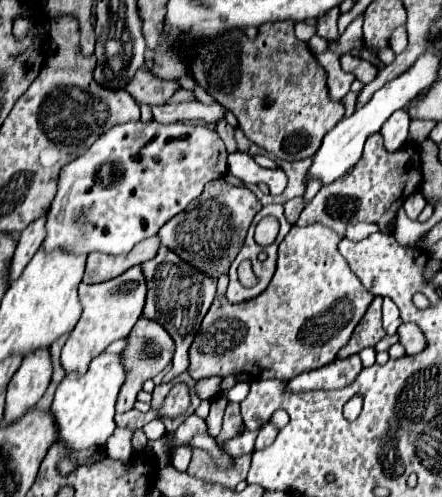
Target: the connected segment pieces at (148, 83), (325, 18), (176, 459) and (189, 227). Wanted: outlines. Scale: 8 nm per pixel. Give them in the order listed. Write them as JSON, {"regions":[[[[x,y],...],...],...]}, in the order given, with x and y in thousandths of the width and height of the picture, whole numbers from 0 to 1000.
{"regions":[[[[314,137],[301,161],[292,161],[292,169],[283,173],[283,181],[301,193],[301,201],[310,201],[310,209],[351,213],[373,209],[391,193],[391,185],[405,181],[405,169],[342,153],[333,137]]],[[[749,16],[731,32],[717,36],[717,68],[740,80],[740,85],[762,85],[767,64],[762,64],[762,36],[767,36],[767,16]]],[[[410,895],[396,907],[387,936],[407,950],[421,950],[432,928],[434,905],[421,895]]],[[[509,362],[473,366],[459,390],[437,402],[419,427],[391,435],[360,463],[364,487],[400,507],[419,527],[459,543],[477,559],[495,559],[532,523],[572,435],[590,423],[590,406],[554,374],[523,374]]]]}

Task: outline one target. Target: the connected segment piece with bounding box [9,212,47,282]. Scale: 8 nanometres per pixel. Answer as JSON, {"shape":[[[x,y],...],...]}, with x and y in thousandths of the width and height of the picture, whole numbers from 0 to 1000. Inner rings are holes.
{"shape":[[[106,427],[75,443],[43,475],[43,487],[38,487],[38,503],[29,511],[29,527],[25,527],[25,543],[20,543],[20,567],[38,563],[52,547],[52,539],[66,531],[66,523],[75,519],[75,511],[88,503],[88,495],[97,491],[102,483],[102,435]]]}

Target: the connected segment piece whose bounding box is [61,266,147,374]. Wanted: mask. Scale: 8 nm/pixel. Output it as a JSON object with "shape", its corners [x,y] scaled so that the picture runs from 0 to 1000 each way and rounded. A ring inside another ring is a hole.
{"shape":[[[301,535],[283,551],[256,559],[256,563],[229,567],[229,571],[183,571],[179,600],[188,612],[188,632],[183,632],[174,656],[165,660],[165,668],[156,672],[156,680],[143,696],[143,708],[138,708],[138,732],[143,732],[147,748],[188,753],[192,740],[201,740],[201,728],[210,720],[219,720],[229,708],[238,708],[238,700],[251,688],[283,680],[324,628],[328,588],[333,588],[333,571],[328,571],[319,535]]]}

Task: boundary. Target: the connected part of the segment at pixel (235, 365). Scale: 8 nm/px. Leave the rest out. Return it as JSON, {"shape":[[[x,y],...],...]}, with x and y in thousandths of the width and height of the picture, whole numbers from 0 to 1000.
{"shape":[[[699,451],[690,459],[663,455],[645,483],[631,491],[627,543],[600,588],[545,612],[523,612],[509,596],[486,596],[482,616],[459,640],[455,664],[446,668],[428,704],[432,761],[459,765],[464,757],[473,761],[554,748],[572,765],[658,765],[681,748],[717,744],[744,732],[744,724],[758,724],[762,708],[785,692],[799,660],[821,640],[830,616],[844,604],[844,592],[821,579],[817,563],[794,547],[790,531],[767,511],[767,483],[771,475],[762,475],[762,467],[726,451]]]}

